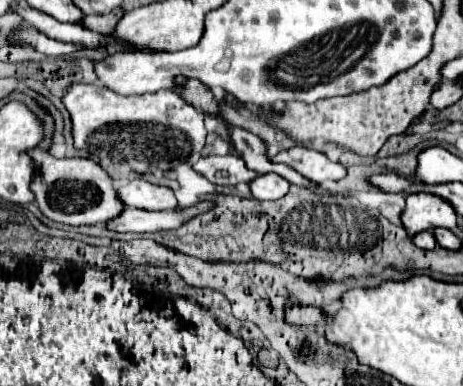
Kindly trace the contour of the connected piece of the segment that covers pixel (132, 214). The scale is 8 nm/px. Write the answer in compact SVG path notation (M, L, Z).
M199 200L187 208L175 208L171 212L145 212L141 208L125 208L121 216L111 220L109 230L117 232L157 232L157 230L175 230L185 224L195 212L207 212L211 200Z

